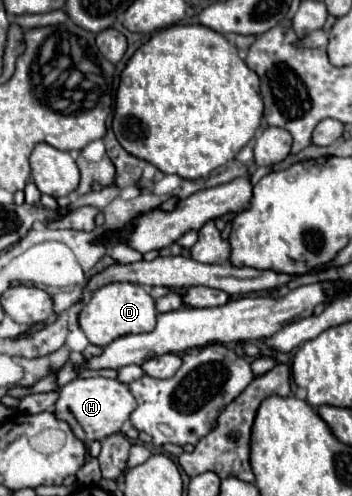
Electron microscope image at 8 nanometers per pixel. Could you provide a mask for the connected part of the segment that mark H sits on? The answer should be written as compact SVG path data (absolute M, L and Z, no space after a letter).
M76 377L66 387L62 387L60 397L56 401L54 415L70 425L74 435L90 443L94 439L104 439L116 431L122 429L122 425L128 421L130 413L136 409L136 401L132 393L128 391L128 385L120 383L118 379L104 379L104 377Z

